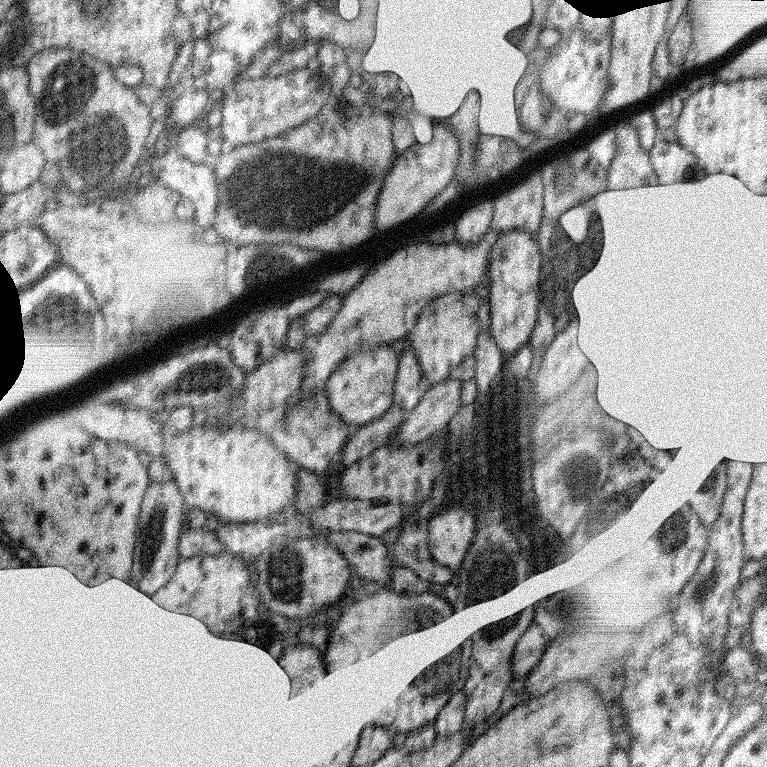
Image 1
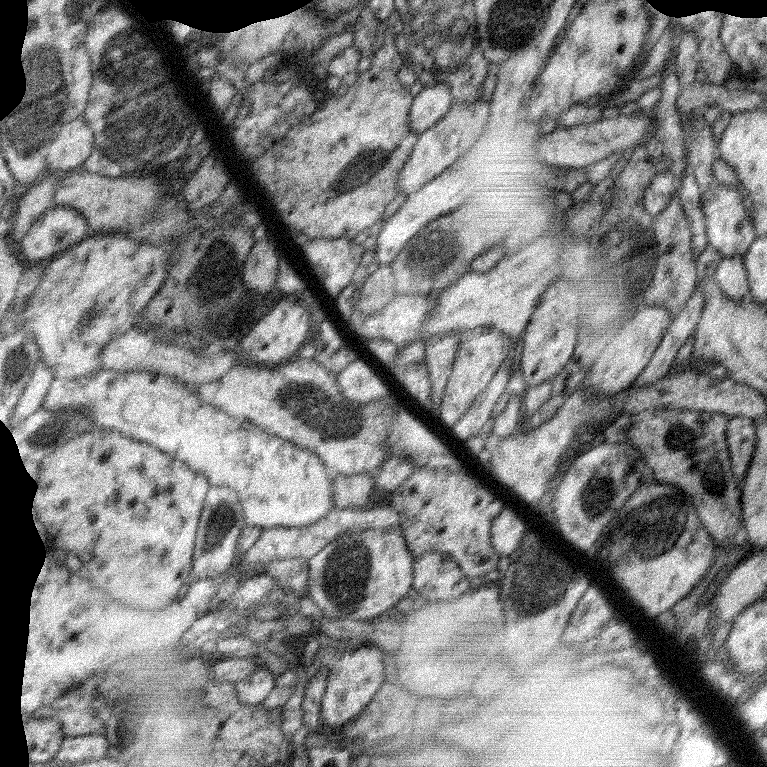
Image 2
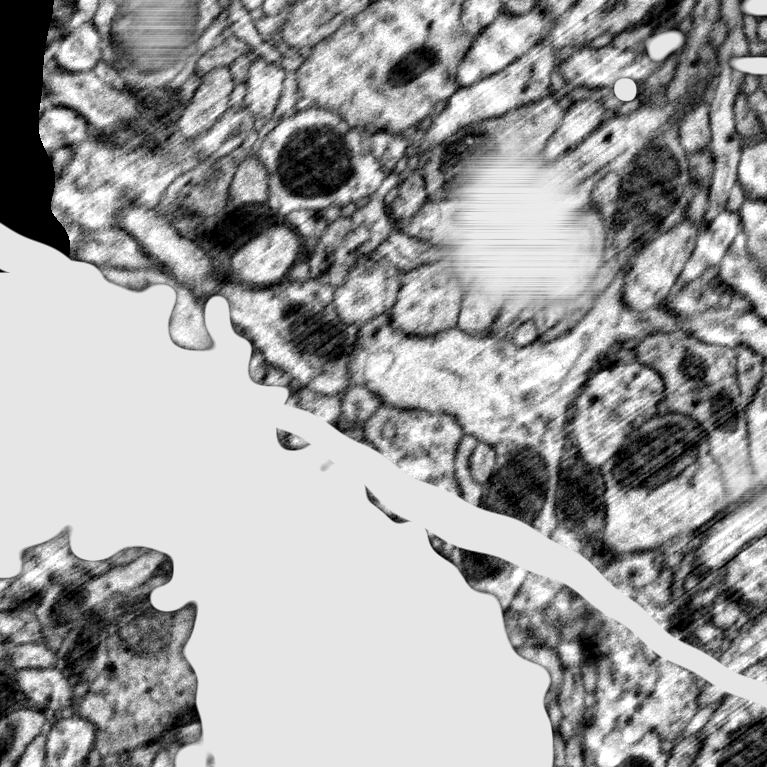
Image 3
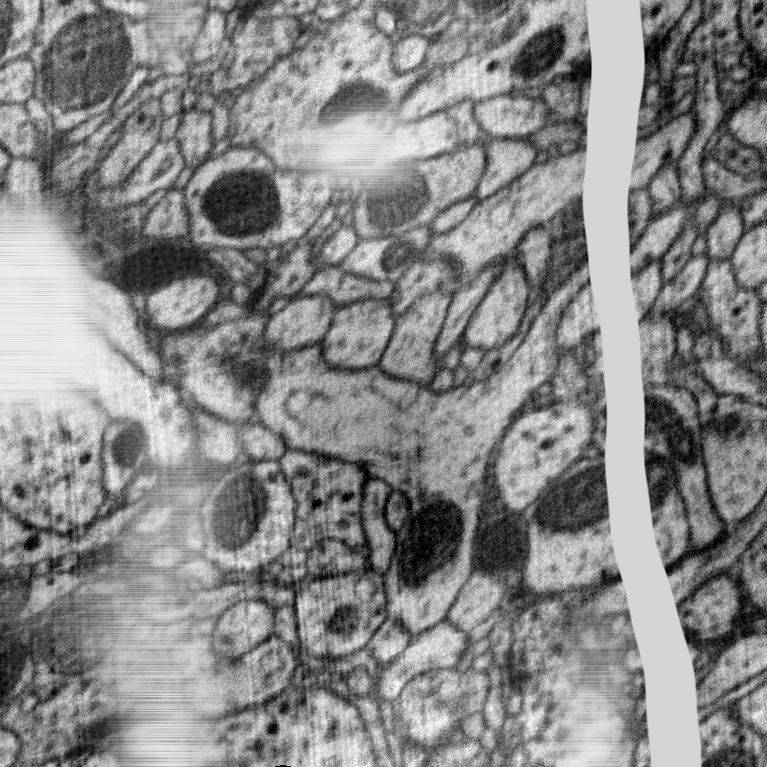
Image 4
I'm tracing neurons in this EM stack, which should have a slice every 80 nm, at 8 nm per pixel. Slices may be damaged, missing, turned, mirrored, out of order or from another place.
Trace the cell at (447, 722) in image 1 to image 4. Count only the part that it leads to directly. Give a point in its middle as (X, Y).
(392, 638)

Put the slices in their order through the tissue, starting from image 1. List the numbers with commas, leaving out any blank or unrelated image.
1, 2, 3, 4

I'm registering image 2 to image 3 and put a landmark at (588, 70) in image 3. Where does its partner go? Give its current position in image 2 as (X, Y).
(547, 153)

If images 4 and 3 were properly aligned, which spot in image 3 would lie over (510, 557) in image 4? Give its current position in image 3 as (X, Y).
(592, 514)

